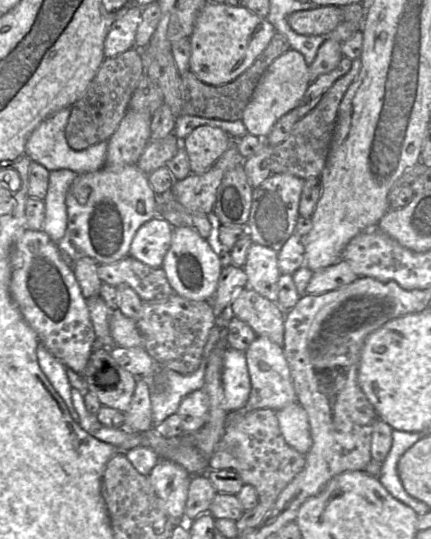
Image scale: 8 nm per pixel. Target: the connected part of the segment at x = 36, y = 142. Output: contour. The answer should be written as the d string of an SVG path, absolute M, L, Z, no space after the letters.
M71 107L63 108L38 125L26 142L26 152L28 156L31 161L41 164L48 171L68 169L77 174L83 174L104 167L107 155L107 141L96 143L80 151L76 151L68 145L65 129L71 114L71 109Z

